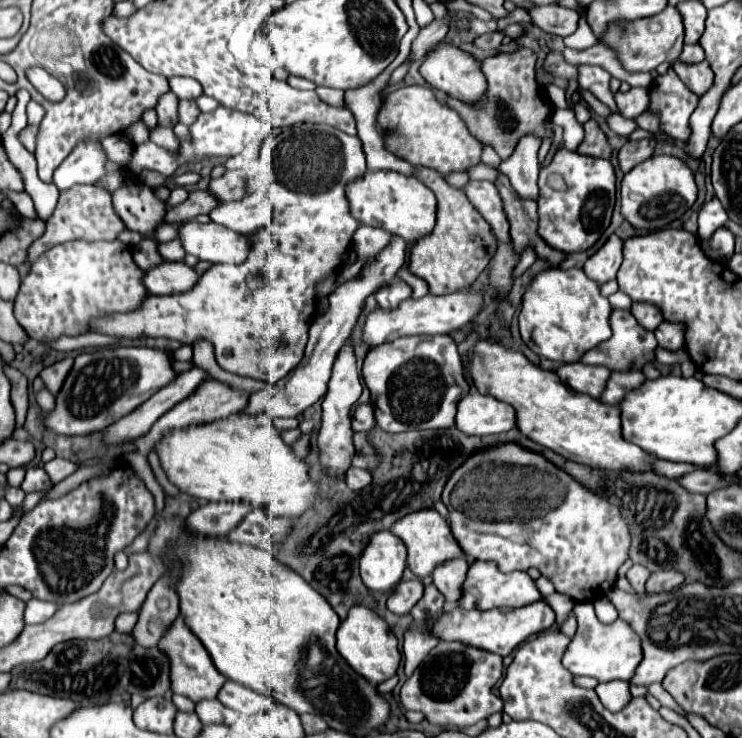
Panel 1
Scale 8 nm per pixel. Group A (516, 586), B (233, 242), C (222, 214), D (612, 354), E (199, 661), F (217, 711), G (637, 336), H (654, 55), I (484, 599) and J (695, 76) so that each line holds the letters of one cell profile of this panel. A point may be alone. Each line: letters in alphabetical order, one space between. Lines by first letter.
A I
B
C
D G
E
F
H
J

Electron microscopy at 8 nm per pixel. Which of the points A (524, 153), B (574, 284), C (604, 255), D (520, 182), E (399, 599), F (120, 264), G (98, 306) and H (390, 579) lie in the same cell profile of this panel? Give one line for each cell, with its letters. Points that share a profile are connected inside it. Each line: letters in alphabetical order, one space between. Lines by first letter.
A D
B
C
E
F G
H

